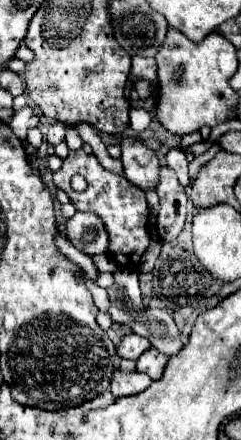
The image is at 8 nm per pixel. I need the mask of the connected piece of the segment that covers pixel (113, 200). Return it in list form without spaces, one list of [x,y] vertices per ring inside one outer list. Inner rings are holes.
[[[83,149],[69,151],[67,159],[63,161],[63,167],[53,173],[53,183],[57,189],[63,189],[77,211],[91,211],[101,217],[107,233],[109,233],[109,253],[119,261],[121,267],[139,267],[141,255],[149,247],[149,233],[147,233],[147,219],[149,219],[149,207],[145,193],[141,189],[133,189],[129,181],[125,181],[123,175],[115,175],[99,165],[99,161],[93,155],[87,155]],[[83,175],[89,183],[89,189],[83,193],[77,193],[71,189],[71,177]]]

